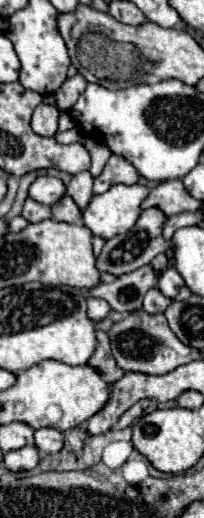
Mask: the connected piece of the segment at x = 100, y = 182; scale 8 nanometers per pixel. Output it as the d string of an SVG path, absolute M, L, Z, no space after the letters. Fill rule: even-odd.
M112 154L102 174L94 180L94 194L104 194L114 184L128 184L128 186L136 184L136 180L138 180L136 168L130 162L122 160L122 156Z

